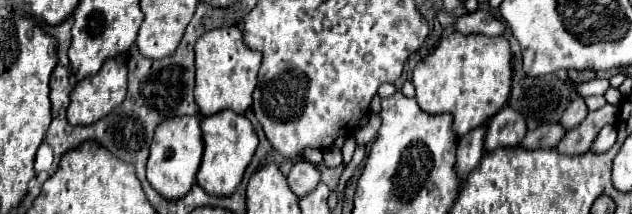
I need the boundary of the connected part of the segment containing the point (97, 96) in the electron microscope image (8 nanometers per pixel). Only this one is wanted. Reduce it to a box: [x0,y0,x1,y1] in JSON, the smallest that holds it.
[68,58,126,124]

